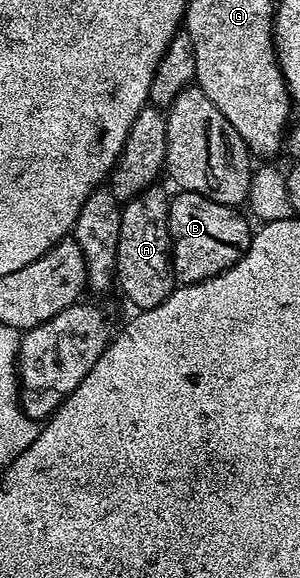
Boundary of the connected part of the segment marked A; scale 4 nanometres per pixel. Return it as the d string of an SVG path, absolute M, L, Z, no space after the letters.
M147 187L121 207L121 237L115 254L115 279L124 297L139 311L161 305L161 301L165 301L165 297L169 297L177 286L171 262L171 234L167 228L171 204L169 195L161 187Z

